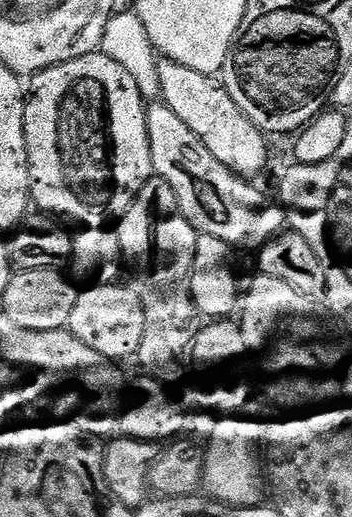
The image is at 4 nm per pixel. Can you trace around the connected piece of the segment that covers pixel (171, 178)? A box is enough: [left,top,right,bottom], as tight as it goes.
[146,101,287,249]

